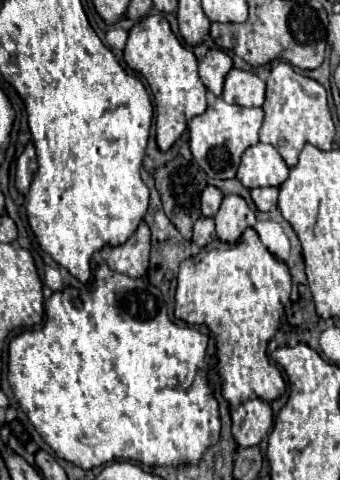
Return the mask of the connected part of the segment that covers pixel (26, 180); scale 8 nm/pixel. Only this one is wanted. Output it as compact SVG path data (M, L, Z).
M28 144L22 152L22 156L18 158L16 162L16 188L26 194L30 184L32 184L32 178L38 170L38 160L36 160L36 150L34 150L34 144Z

